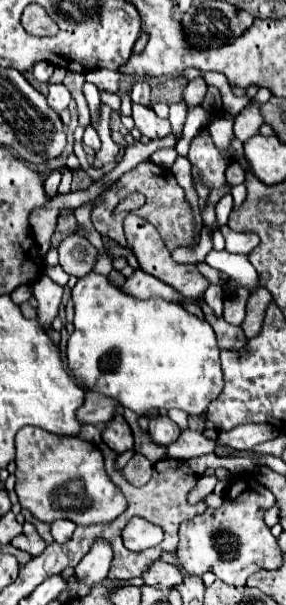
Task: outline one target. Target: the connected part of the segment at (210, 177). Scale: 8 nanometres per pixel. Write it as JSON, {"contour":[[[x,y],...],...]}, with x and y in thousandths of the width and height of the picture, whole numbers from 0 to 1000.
{"contour":[[[710,210],[661,240],[661,266],[696,276],[703,296],[731,312],[787,306],[787,279],[801,269],[829,268],[860,283],[874,274],[853,258],[850,236],[836,230],[815,230],[794,243],[794,250],[766,250],[731,223],[731,213]]]}

